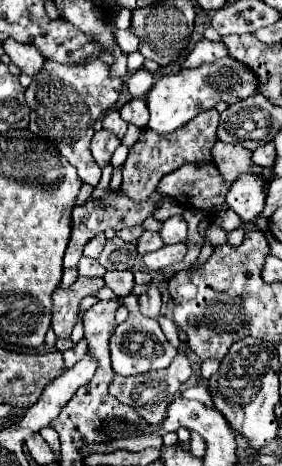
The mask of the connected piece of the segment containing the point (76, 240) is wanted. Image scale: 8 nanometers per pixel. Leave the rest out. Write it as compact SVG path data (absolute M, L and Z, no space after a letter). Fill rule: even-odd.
M107 191L105 199L101 201L89 201L85 207L75 207L73 211L73 231L71 231L71 239L69 239L69 245L67 245L67 251L65 251L65 259L63 259L63 281L61 281L61 287L67 289L75 283L77 279L77 261L83 253L83 247L93 239L97 237L99 233L103 233L107 227L113 227L113 229L123 229L123 227L135 227L135 225L141 225L143 219L147 219L149 215L153 215L155 211L155 205L163 199L163 195L151 195L151 199L147 203L133 203L131 199L127 199L127 195L123 195L123 191L119 193L113 193L113 191Z

